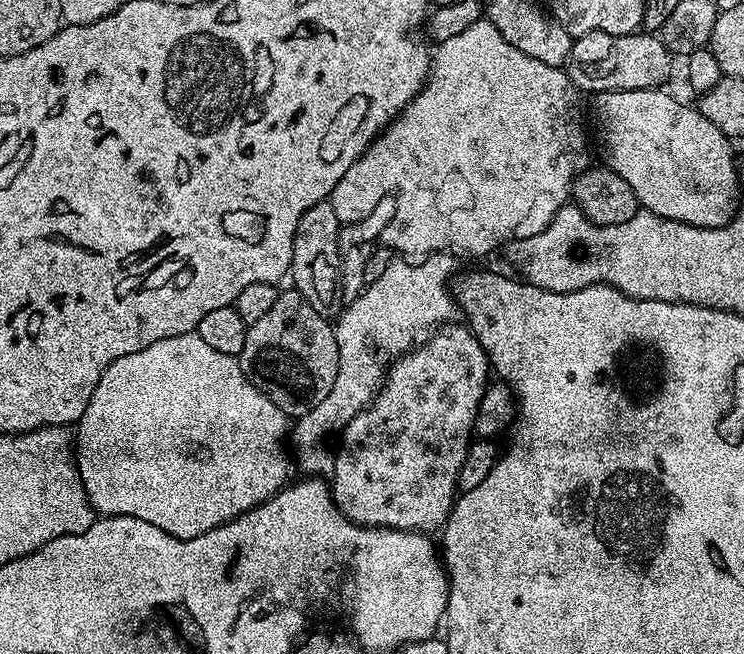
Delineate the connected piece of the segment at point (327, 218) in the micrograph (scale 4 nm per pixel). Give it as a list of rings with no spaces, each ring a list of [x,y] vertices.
[[[325,202],[310,206],[310,210],[306,210],[306,214],[302,214],[302,222],[298,222],[298,230],[294,234],[294,254],[292,255],[292,266],[290,269],[290,280],[293,280],[295,291],[302,294],[302,298],[306,298],[306,302],[310,302],[310,306],[314,306],[314,310],[318,310],[318,314],[329,318],[335,317],[341,311],[342,301],[344,300],[344,292],[342,290],[342,274],[340,273],[340,241],[342,239],[342,225],[338,214],[334,214],[331,203]]]

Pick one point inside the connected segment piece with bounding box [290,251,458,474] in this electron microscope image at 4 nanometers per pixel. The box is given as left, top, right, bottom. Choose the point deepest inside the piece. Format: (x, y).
(399, 311)

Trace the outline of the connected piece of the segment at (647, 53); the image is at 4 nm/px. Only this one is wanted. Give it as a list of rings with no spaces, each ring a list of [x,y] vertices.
[[[640,30],[626,36],[594,32],[573,39],[566,71],[581,93],[595,94],[660,88],[667,85],[664,83],[672,72],[672,63],[674,57],[666,50],[659,35],[645,34]]]

